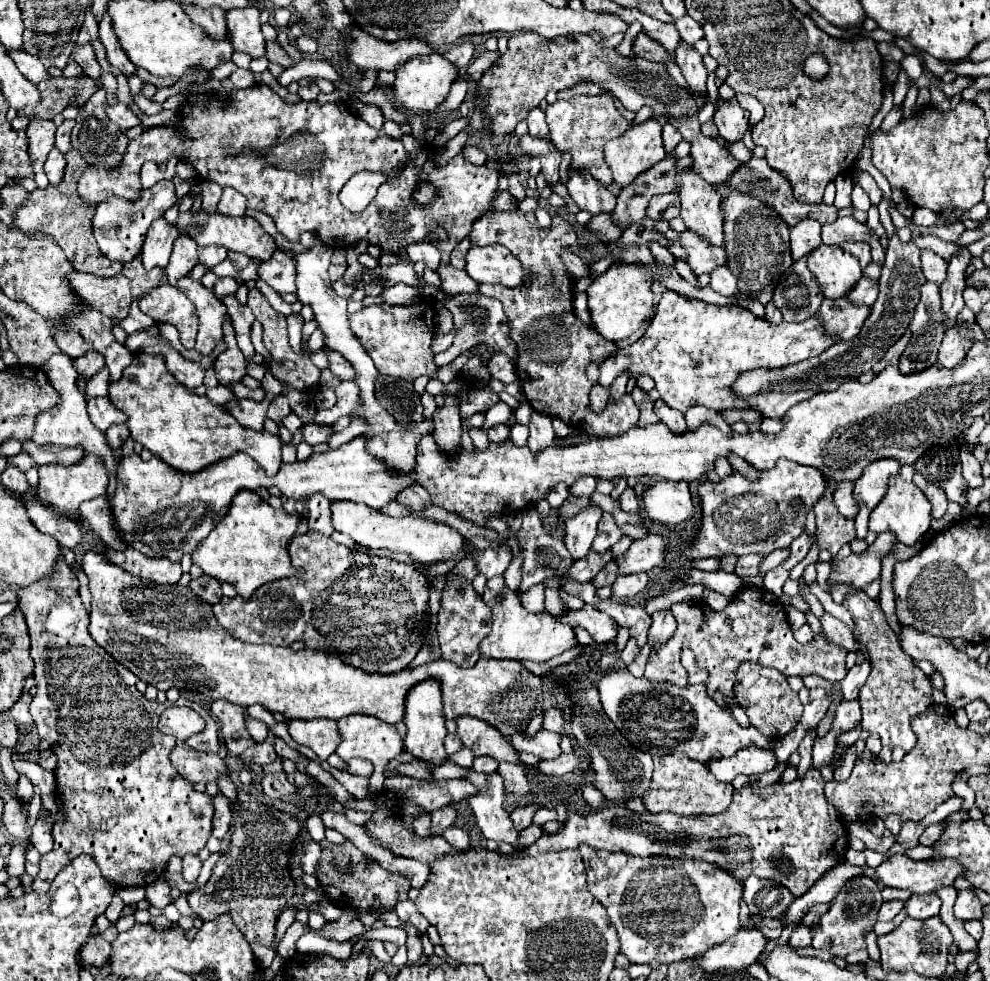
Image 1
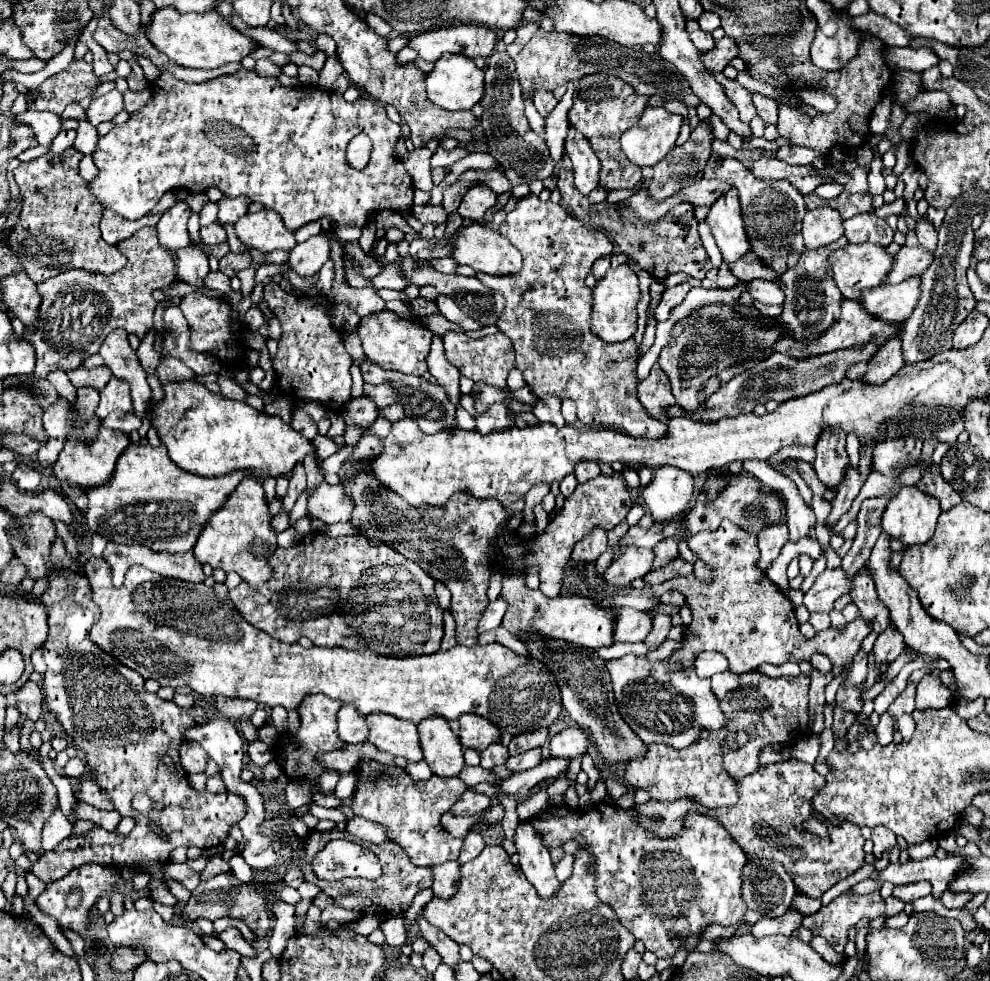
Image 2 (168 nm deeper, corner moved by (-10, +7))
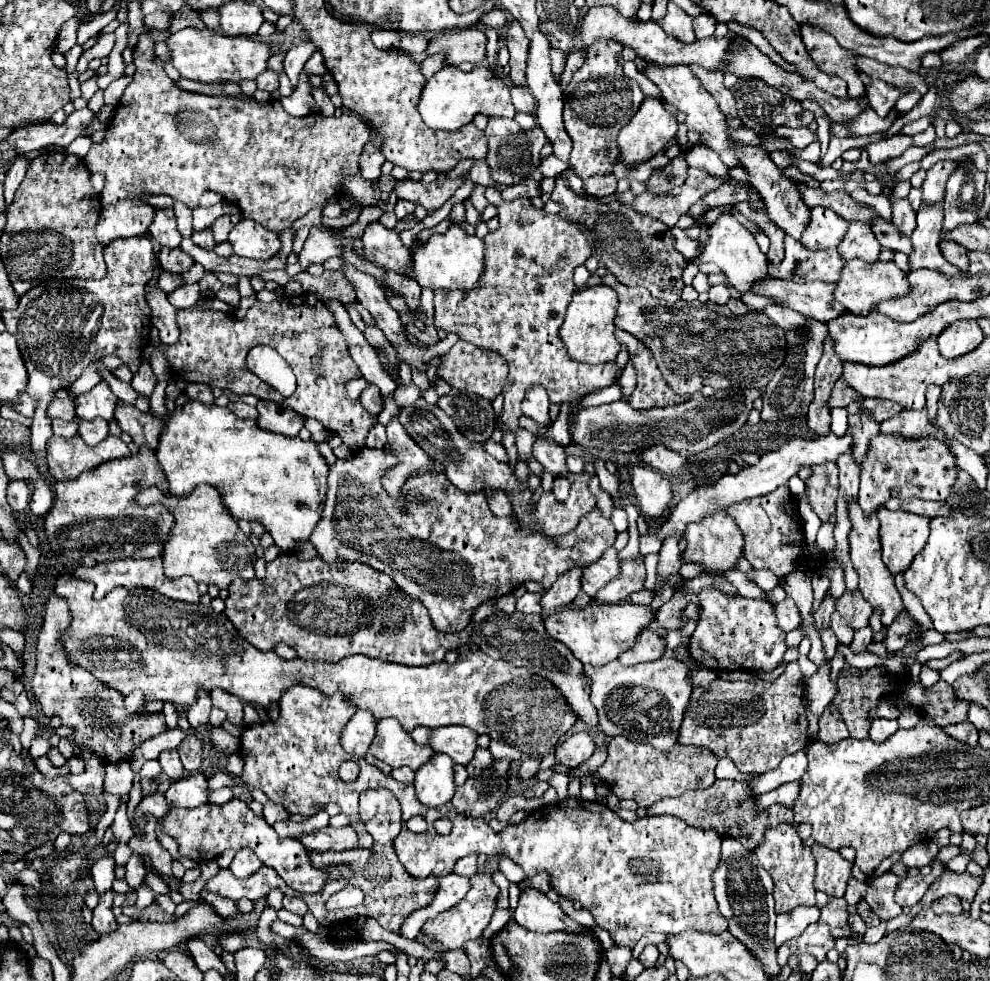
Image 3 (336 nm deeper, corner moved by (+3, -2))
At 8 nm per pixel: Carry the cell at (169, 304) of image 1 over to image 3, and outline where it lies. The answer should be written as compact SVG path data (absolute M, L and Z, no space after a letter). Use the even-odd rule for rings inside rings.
M315 295L287 297L273 303L255 301L255 305L247 311L245 319L237 323L235 317L225 315L225 341L221 337L211 339L211 309L185 309L177 311L181 337L175 345L165 347L167 361L173 371L185 381L191 383L207 383L211 387L229 389L233 393L251 393L259 399L269 399L279 405L291 407L303 417L313 417L321 421L329 431L339 433L343 443L355 451L365 445L365 437L369 427L377 421L369 415L359 401L349 401L343 393L343 383L347 379L361 377L359 367L353 363L347 351L347 343L337 329L337 323L327 309L327 305ZM257 345L269 345L275 349L287 365L293 369L297 377L297 389L291 397L283 397L271 385L261 381L247 369L245 357L249 349Z

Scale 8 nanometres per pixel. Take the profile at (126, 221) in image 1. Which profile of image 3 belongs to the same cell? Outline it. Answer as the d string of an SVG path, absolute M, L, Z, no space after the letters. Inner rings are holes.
M123 201L115 207L105 207L95 227L95 237L101 245L111 243L117 237L135 237L147 233L153 223L155 209L147 203Z

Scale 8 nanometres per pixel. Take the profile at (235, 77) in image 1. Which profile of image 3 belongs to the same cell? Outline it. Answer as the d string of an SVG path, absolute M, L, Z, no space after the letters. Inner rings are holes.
M271 69L263 71L263 75L259 75L259 79L255 79L255 81L257 81L257 87L259 87L259 89L265 89L265 91L273 91L273 89L279 87L277 73L271 71Z

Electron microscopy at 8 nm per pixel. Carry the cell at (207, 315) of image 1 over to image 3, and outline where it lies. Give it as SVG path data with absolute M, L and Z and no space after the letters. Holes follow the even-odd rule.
M161 247L159 249L159 263L165 271L169 273L175 273L175 275L181 275L185 271L191 269L191 265L195 263L187 253L183 253L179 247L177 249L169 249L169 247Z

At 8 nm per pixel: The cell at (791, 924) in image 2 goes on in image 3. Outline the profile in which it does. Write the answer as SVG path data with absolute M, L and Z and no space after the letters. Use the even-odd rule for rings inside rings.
M795 907L791 913L777 915L777 929L775 929L775 947L781 947L789 939L799 937L815 919L819 919L817 907Z

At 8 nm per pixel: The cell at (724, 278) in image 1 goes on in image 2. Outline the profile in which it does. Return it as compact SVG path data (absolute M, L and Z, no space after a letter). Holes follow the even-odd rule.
M756 280L756 282L748 284L748 292L752 294L754 300L758 300L762 304L776 304L776 306L784 304L784 292L780 290L780 286L776 282Z

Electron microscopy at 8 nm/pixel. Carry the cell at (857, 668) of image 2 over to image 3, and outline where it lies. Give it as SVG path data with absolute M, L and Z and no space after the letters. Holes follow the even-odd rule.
M869 627L855 631L855 637L853 637L849 649L851 649L853 653L861 653L861 651L871 643L871 637L873 637L873 631L871 631Z

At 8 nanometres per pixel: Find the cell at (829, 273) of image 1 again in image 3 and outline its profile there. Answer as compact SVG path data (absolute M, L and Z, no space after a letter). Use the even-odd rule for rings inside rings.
M851 259L845 263L845 267L841 269L841 279L835 285L835 299L851 313L857 315L867 315L869 311L873 311L873 307L881 301L887 299L895 299L901 297L909 291L909 283L907 283L907 273L901 271L893 261L875 261L875 263L863 263L859 259Z

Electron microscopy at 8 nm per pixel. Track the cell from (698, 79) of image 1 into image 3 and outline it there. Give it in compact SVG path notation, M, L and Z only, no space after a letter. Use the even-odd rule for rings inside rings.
M669 1L667 15L663 17L663 21L659 25L663 27L663 31L667 35L679 39L681 43L695 43L695 33L693 33L691 17L683 9L679 9L673 1Z

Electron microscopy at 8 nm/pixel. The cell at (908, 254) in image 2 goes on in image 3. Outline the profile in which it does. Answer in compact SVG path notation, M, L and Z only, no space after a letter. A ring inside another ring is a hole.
M921 205L917 211L917 229L911 235L913 253L909 255L909 271L931 269L943 275L963 275L955 265L949 265L939 251L939 229L943 223L943 205Z

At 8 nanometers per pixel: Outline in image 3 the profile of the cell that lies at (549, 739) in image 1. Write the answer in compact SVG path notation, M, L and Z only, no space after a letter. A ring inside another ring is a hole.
M573 733L555 749L555 763L565 767L577 767L587 761L595 751L595 743L589 733Z

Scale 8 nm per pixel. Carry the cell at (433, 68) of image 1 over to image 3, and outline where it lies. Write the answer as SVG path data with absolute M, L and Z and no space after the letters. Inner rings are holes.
M453 65L443 67L425 83L417 107L419 107L419 113L427 127L445 129L445 131L455 131L455 129L463 127L477 113L499 115L499 117L515 117L515 113L517 113L511 103L509 87L501 79L495 79L493 71L483 65L477 65L469 73L463 73Z

